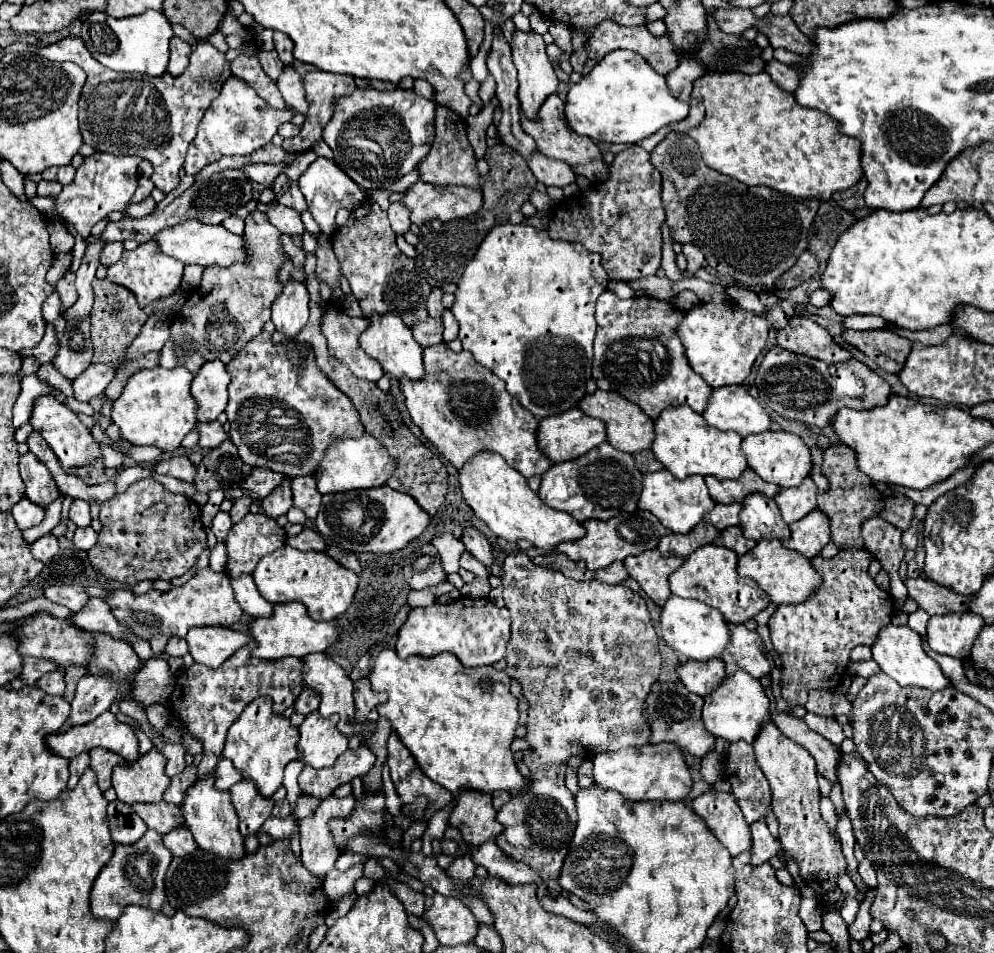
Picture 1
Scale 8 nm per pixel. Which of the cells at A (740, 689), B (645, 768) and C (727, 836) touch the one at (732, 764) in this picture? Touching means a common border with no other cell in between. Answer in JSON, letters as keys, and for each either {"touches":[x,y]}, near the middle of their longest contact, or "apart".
{"A":{"touches":[742,740]},"B":"apart","C":{"touches":[740,808]}}

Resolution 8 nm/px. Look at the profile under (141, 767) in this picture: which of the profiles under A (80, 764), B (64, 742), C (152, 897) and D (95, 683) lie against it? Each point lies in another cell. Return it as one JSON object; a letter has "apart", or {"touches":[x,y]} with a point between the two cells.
{"A":"apart","B":{"touches":[134,761]},"C":"apart","D":"apart"}

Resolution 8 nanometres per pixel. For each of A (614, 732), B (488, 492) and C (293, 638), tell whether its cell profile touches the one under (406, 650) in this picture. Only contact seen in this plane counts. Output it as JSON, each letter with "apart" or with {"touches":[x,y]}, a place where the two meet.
{"A":{"touches":[509,629]},"B":"apart","C":"apart"}

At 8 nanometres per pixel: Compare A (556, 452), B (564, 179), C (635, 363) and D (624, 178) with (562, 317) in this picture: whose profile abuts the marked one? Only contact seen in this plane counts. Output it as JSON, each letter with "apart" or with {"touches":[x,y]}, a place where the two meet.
{"A":{"touches":[557,414]},"B":"apart","C":{"touches":[595,332]},"D":{"touches":[584,248]}}

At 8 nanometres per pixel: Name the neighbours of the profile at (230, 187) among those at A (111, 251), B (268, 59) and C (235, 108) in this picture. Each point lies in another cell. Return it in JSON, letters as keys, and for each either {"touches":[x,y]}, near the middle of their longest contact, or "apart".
{"A":{"touches":[113,241]},"B":"apart","C":{"touches":[177,196]}}

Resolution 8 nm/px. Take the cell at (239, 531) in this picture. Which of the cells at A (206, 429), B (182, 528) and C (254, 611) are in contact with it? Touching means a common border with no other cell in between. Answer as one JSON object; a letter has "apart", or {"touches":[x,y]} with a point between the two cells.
{"A":"apart","B":"apart","C":{"touches":[240,575]}}

